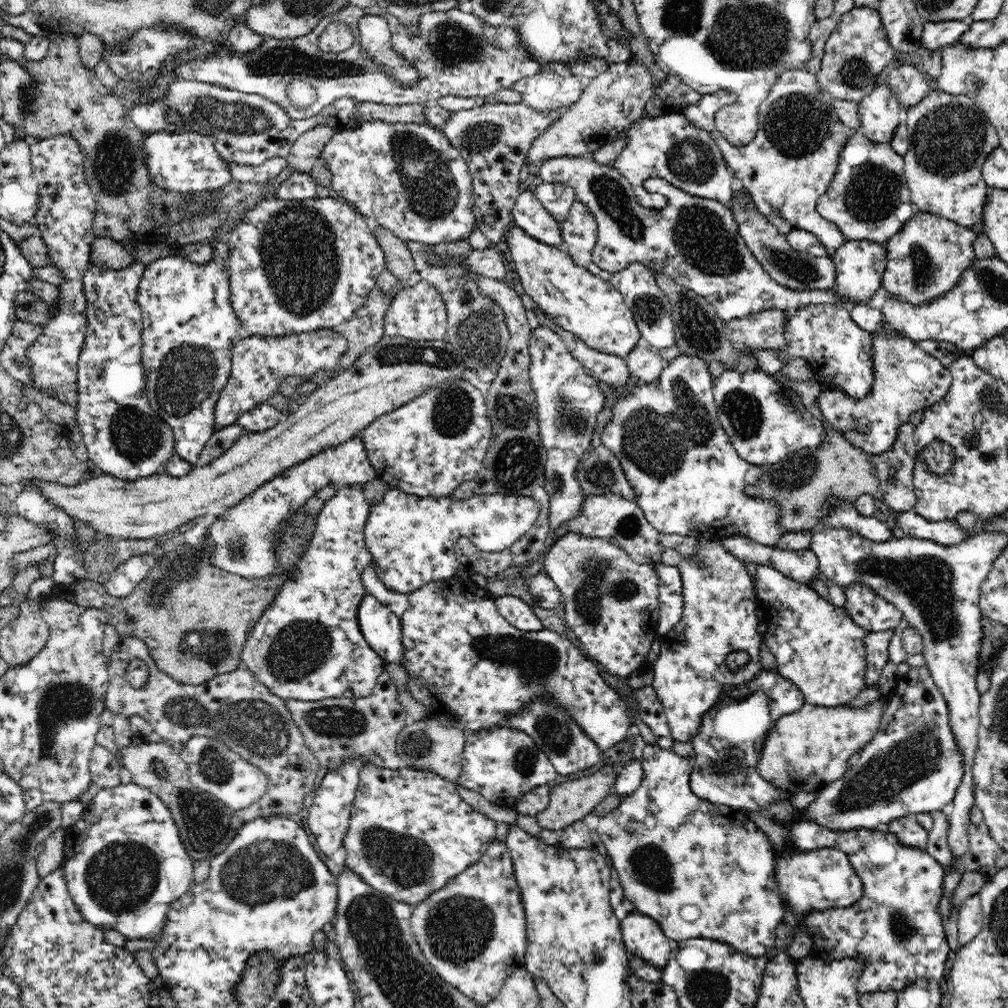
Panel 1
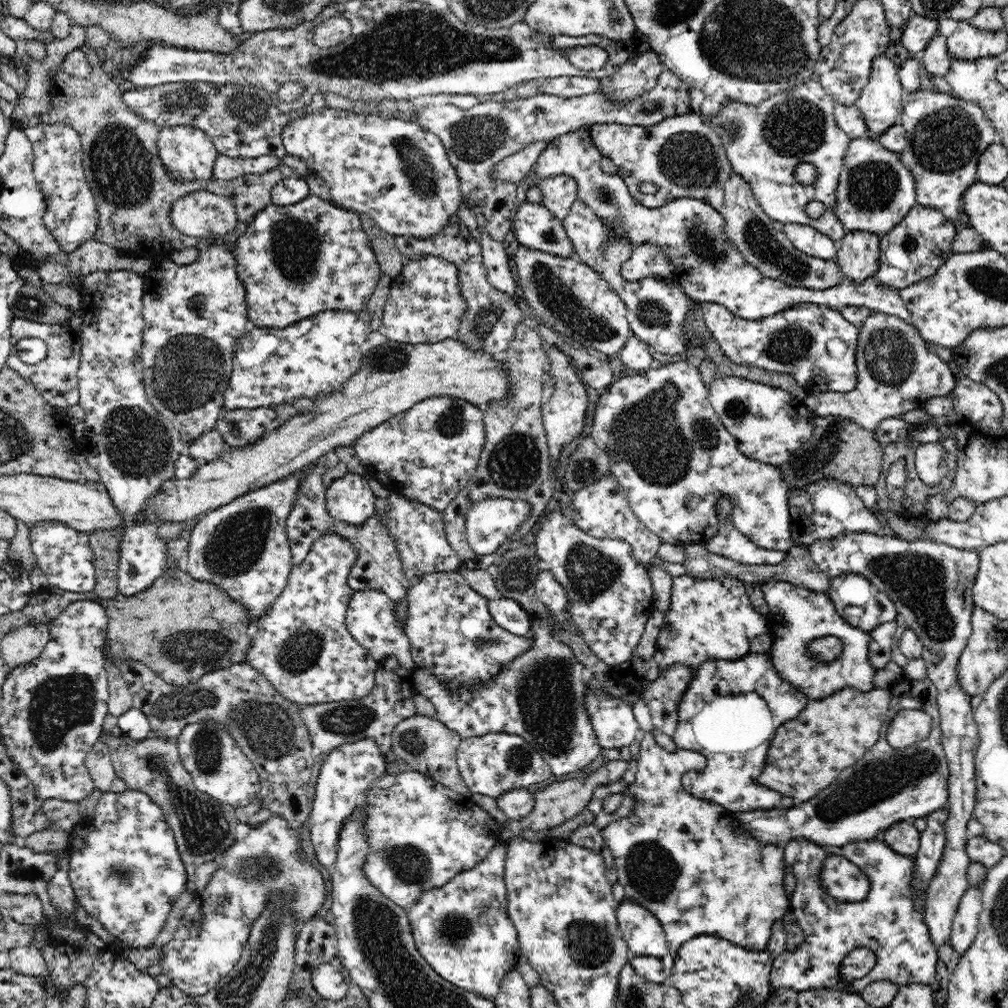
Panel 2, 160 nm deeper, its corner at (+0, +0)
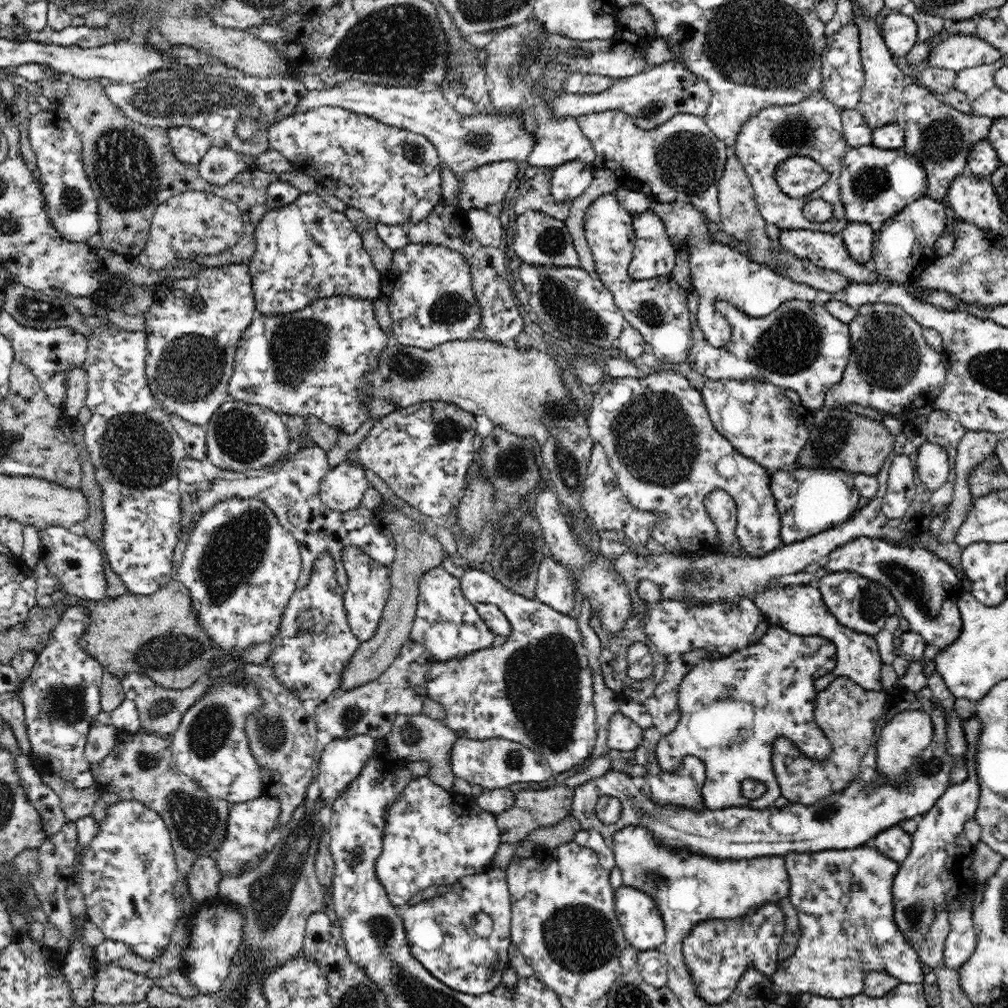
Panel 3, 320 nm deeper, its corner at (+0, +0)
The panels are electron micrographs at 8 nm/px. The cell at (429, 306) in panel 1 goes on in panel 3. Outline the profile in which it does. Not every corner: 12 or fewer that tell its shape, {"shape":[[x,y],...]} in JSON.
{"shape":[[434,243],[394,250],[379,297],[400,345],[477,338],[471,269]]}

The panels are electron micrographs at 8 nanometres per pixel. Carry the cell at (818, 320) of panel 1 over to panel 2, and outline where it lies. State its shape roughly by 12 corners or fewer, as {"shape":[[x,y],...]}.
{"shape":[[701,303],[726,358],[813,396],[858,386],[859,328],[828,305],[761,320]]}

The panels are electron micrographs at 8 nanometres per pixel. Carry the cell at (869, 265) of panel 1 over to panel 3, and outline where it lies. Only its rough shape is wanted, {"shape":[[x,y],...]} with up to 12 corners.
{"shape":[[847,221],[840,235],[857,264],[872,260],[877,231]]}

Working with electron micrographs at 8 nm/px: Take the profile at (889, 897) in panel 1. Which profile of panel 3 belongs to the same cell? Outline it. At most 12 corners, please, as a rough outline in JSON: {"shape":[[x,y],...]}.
{"shape":[[872,845],[788,852],[797,948],[772,991],[921,984]]}

